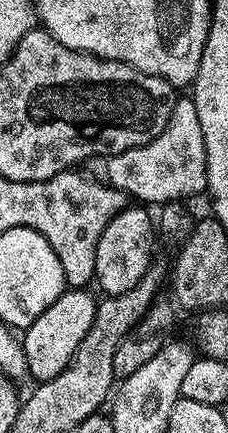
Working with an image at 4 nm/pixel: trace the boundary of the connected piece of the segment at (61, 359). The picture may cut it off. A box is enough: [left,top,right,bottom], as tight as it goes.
[21,290,96,382]

